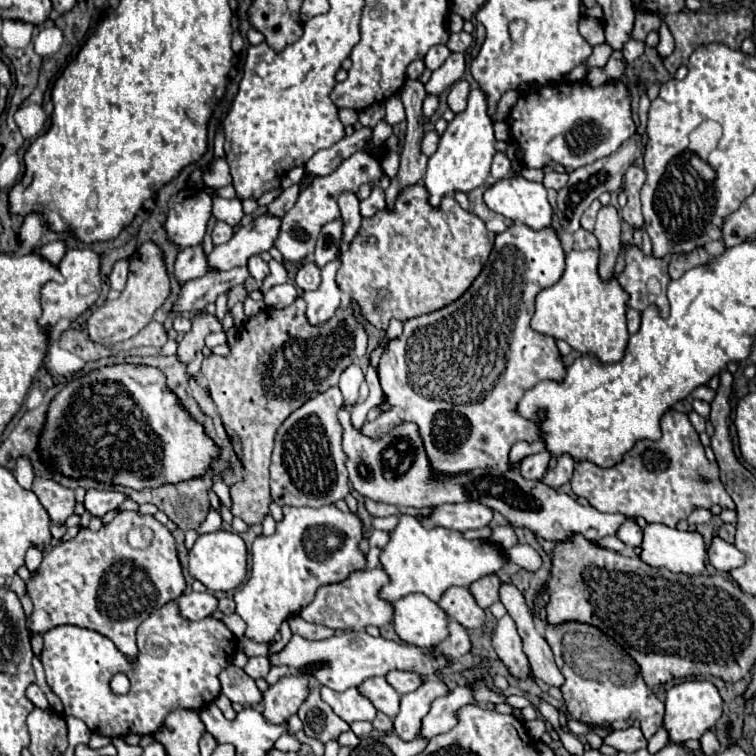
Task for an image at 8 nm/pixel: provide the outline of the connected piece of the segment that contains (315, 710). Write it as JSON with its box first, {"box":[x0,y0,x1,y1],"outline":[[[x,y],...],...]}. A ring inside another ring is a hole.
{"box":[297,688,349,742],"outline":[[[317,688],[309,690],[309,696],[307,696],[307,700],[303,702],[303,706],[299,708],[297,714],[303,720],[305,734],[319,738],[321,742],[337,740],[341,732],[349,730],[349,724],[345,720],[341,720],[331,710],[331,706],[321,700]]]}

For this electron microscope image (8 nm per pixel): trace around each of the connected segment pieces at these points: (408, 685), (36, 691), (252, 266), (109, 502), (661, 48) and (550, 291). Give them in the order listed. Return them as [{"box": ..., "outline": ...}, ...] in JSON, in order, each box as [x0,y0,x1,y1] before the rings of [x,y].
[{"box":[385,672,423,694],"outline":[[[389,672],[385,678],[387,678],[387,682],[389,682],[399,694],[413,692],[413,690],[417,690],[417,688],[423,684],[423,678],[421,678],[421,676],[415,676],[413,672]]]},{"box":[25,684,49,708],"outline":[[[29,684],[29,688],[27,688],[25,694],[27,694],[27,698],[29,698],[37,708],[49,708],[47,698],[45,698],[43,690],[41,690],[37,684]]]},{"box":[247,256,269,282],"outline":[[[251,256],[247,268],[249,268],[251,276],[253,276],[255,280],[259,280],[259,282],[269,274],[269,266],[267,266],[267,262],[261,260],[261,256]]]},{"box":[85,488,129,516],"outline":[[[89,488],[85,494],[85,508],[93,516],[105,516],[109,510],[115,510],[121,502],[125,502],[129,496],[119,490],[97,490]]]},{"box":[657,22,673,58],"outline":[[[663,22],[663,28],[659,30],[659,36],[661,36],[661,40],[659,40],[659,44],[657,44],[657,52],[659,52],[659,56],[661,58],[667,58],[671,52],[673,52],[673,36],[667,32],[667,26],[665,26],[665,22]]]},{"box":[531,244,629,362],"outline":[[[627,244],[621,248],[613,276],[609,280],[599,276],[599,250],[571,250],[567,252],[567,266],[557,284],[537,294],[537,310],[531,328],[553,338],[563,338],[573,350],[581,354],[595,354],[601,362],[619,362],[627,350],[627,300],[629,294],[621,288],[617,276],[625,266]]]}]

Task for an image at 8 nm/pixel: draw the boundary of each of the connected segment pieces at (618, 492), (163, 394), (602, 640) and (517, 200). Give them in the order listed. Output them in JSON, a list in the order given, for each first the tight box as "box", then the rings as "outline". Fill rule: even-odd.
[{"box":[571,410,735,548],"outline":[[[675,410],[665,412],[661,418],[661,432],[661,440],[639,440],[615,466],[599,468],[589,460],[579,460],[571,478],[575,496],[587,498],[589,504],[601,512],[619,512],[625,516],[621,533],[616,536],[631,548],[642,543],[642,533],[635,522],[639,516],[647,522],[659,522],[673,528],[695,508],[709,510],[715,504],[721,508],[735,508],[719,480],[719,466],[707,460],[689,416]]]},{"box":[39,364,219,490],"outline":[[[131,364],[101,368],[71,380],[49,406],[39,448],[43,458],[53,458],[55,468],[67,476],[91,476],[103,484],[129,486],[135,490],[159,488],[163,484],[175,484],[175,480],[199,476],[219,454],[219,448],[207,438],[203,426],[183,410],[177,396],[165,386],[165,376],[153,366]]]},{"box":[545,622,665,740],"outline":[[[561,622],[561,624],[545,624],[545,640],[555,654],[555,662],[565,676],[565,684],[561,686],[565,706],[571,718],[585,722],[589,726],[603,726],[603,728],[629,728],[635,720],[641,722],[641,730],[647,740],[661,728],[665,704],[647,688],[645,680],[641,678],[639,664],[607,634],[603,634],[597,626],[583,624],[583,622]]]},{"box":[485,176,553,230],"outline":[[[507,176],[485,192],[485,204],[513,222],[521,222],[531,230],[551,226],[553,208],[547,200],[547,190],[539,182],[529,182],[523,176]]]}]

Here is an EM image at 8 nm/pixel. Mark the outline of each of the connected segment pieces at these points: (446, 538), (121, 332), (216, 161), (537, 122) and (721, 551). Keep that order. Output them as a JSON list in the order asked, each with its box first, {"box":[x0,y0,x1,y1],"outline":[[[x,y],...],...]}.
[{"box":[381,514,507,602],"outline":[[[401,514],[389,544],[381,552],[381,564],[391,578],[391,582],[383,586],[381,596],[395,602],[407,594],[425,594],[439,602],[449,586],[471,586],[475,580],[499,572],[505,562],[507,556],[503,548],[491,540],[467,540],[463,532],[441,526],[425,528],[417,518]]]},{"box":[85,242,169,348],"outline":[[[145,242],[129,260],[129,280],[119,298],[105,302],[89,316],[85,324],[89,340],[111,348],[123,340],[133,338],[141,328],[145,328],[151,322],[155,310],[165,302],[167,296],[169,296],[169,276],[165,272],[163,254],[153,242]]]},{"box":[203,158,231,188],"outline":[[[213,158],[207,166],[207,170],[203,170],[203,184],[209,188],[219,188],[219,186],[227,186],[231,184],[231,174],[229,174],[229,166],[225,162],[225,158]]]},{"box":[507,82,635,172],"outline":[[[565,82],[531,90],[519,96],[509,112],[507,124],[511,142],[521,152],[523,166],[543,168],[549,162],[557,162],[567,172],[613,154],[635,134],[631,94],[621,82],[599,88],[591,88],[587,82]]]},{"box":[709,538,745,574],"outline":[[[713,538],[713,544],[709,546],[709,562],[717,572],[729,574],[731,570],[745,564],[745,556],[733,544],[727,544],[721,538]]]}]

